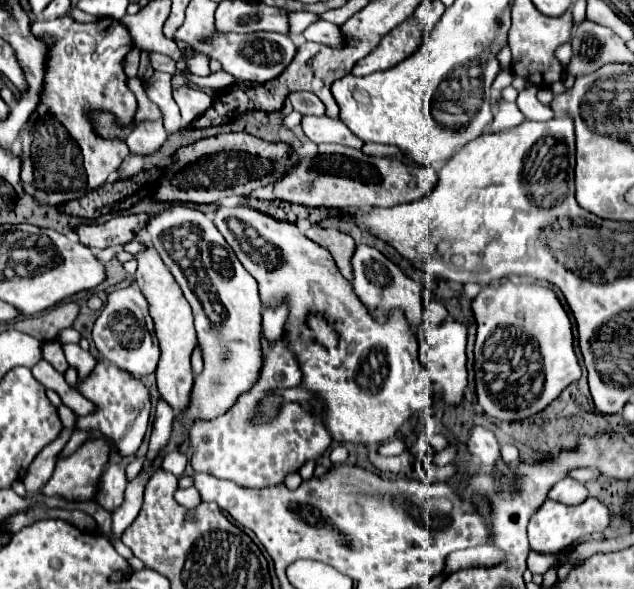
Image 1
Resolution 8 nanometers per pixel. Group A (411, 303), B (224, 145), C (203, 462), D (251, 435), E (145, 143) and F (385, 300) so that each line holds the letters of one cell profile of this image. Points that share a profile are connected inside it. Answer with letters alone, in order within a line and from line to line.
A F
B
C D
E

